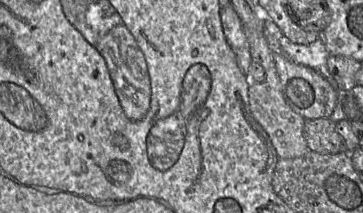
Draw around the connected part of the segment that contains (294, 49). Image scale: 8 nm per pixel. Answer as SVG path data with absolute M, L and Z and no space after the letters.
M283 35L278 42L278 47L281 54L292 62L312 68L323 77L324 74L330 74L327 69L329 53L320 35L309 45L295 44Z

